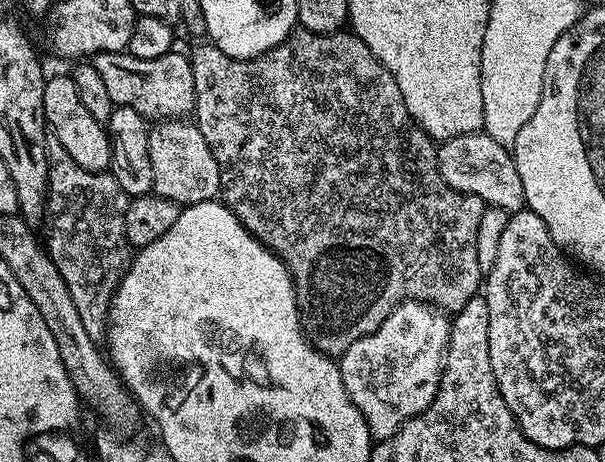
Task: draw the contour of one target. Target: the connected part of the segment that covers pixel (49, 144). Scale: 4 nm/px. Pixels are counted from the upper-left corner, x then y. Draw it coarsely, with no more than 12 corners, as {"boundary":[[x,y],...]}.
{"boundary":[[50,130],[42,236],[87,334],[130,263],[130,197]]}

